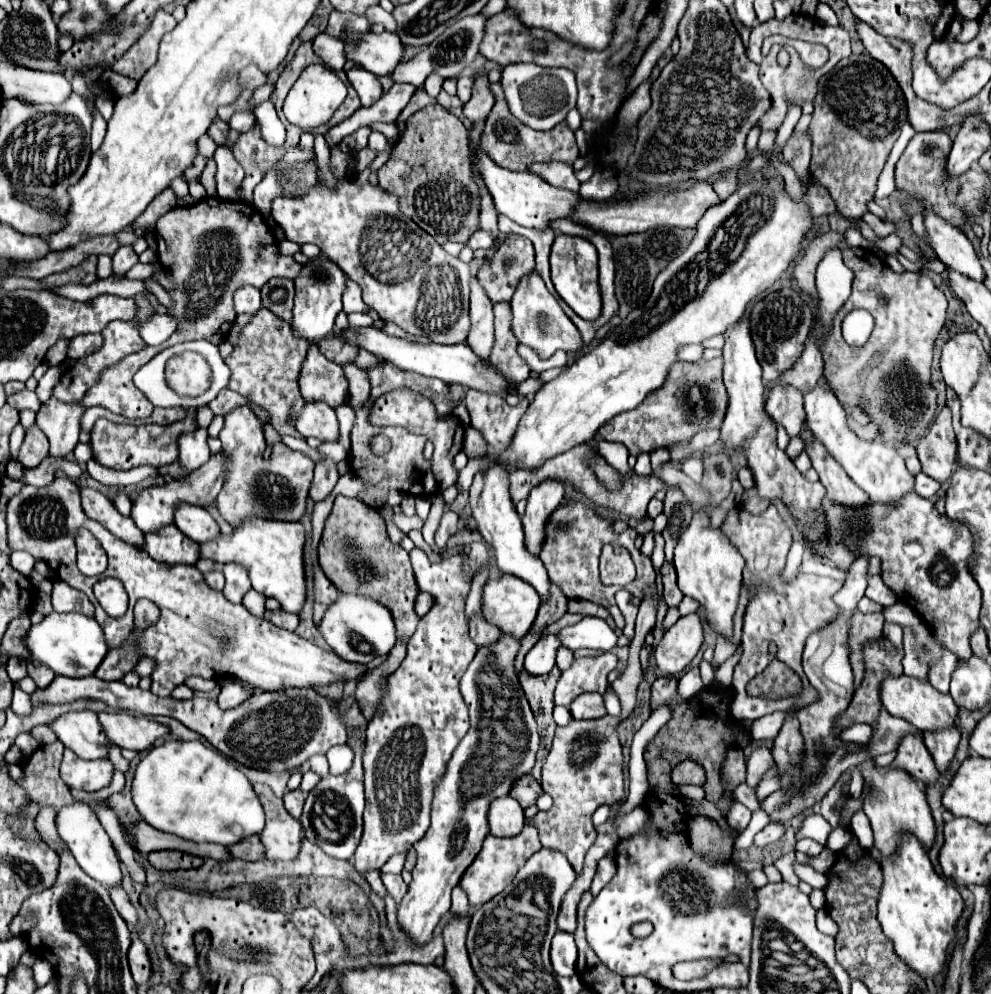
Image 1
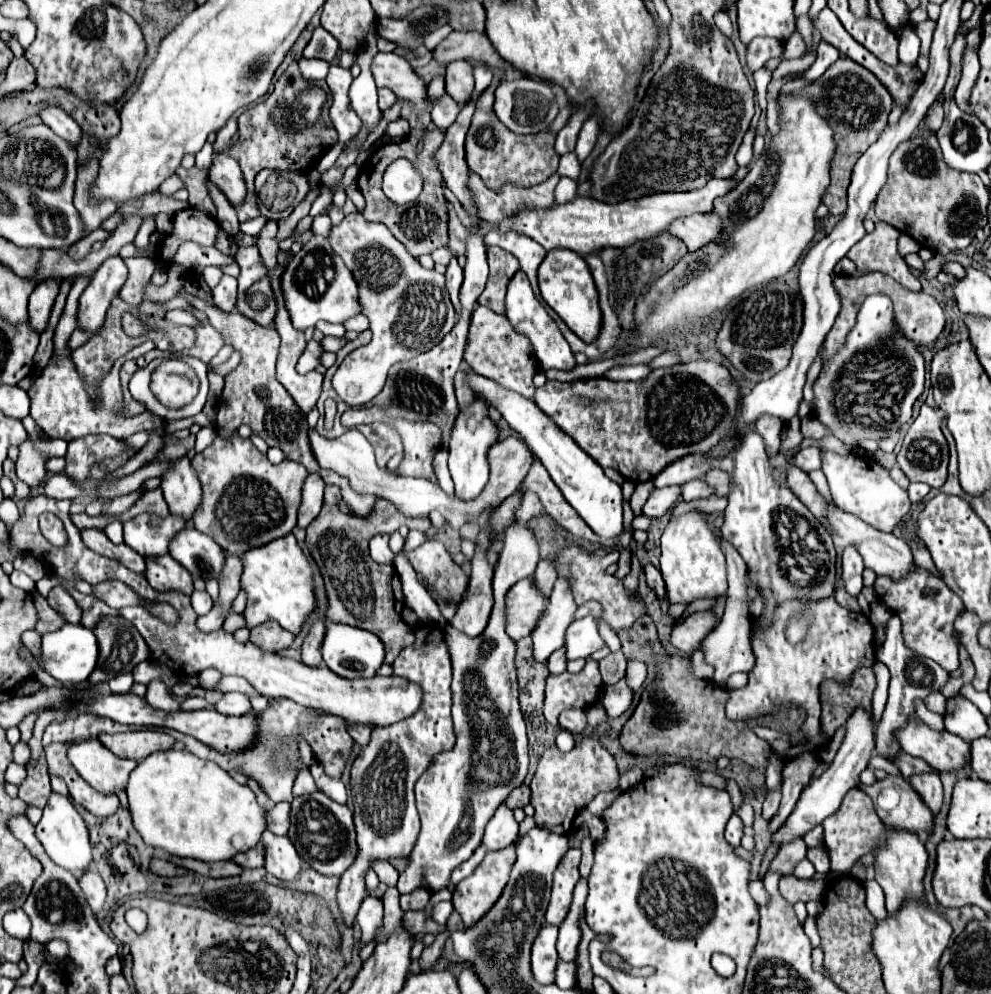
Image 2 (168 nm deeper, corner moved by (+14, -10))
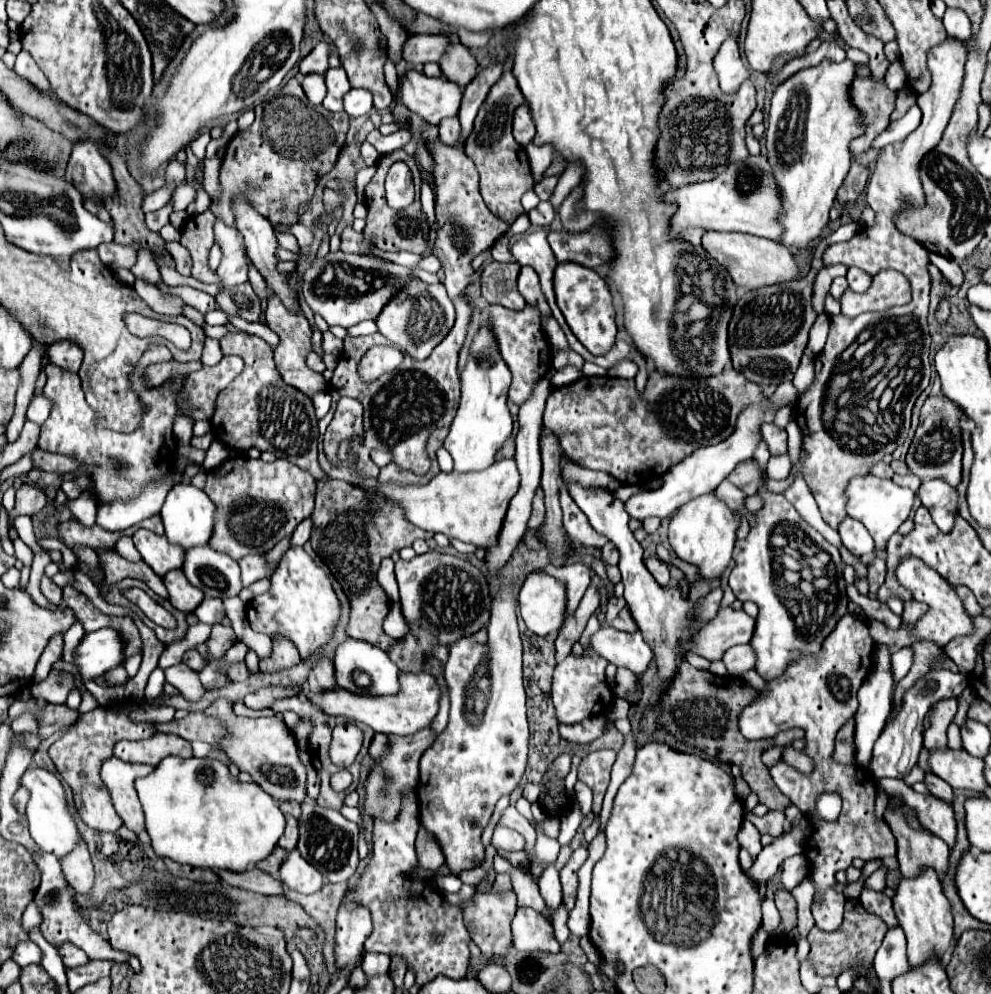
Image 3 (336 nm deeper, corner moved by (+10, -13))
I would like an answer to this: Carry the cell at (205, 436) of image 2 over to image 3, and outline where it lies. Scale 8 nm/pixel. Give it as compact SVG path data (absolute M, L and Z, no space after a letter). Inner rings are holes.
M214 441L212 445L210 445L210 449L206 451L206 459L204 459L204 469L208 469L208 471L212 471L212 469L216 469L216 467L220 467L226 459L228 459L228 447L226 445L222 445L220 441Z

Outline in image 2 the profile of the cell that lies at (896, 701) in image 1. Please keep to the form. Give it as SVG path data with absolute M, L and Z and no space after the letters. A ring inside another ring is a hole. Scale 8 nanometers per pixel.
M910 716L906 726L894 732L896 740L900 742L902 750L912 756L926 760L936 770L956 770L966 762L968 744L946 732L946 730L932 730L928 724L918 720L918 716Z

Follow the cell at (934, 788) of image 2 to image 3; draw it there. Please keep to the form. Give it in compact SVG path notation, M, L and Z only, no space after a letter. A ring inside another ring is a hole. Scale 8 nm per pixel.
M878 779L878 785L886 793L898 793L904 797L910 809L916 809L920 825L930 831L932 835L940 837L950 849L956 845L956 819L952 805L938 801L934 795L920 795L900 779Z

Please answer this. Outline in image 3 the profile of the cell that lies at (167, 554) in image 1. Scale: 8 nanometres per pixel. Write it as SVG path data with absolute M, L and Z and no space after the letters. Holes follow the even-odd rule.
M170 571L164 577L164 585L170 593L170 603L186 613L192 613L204 599L204 593L190 585L182 571Z

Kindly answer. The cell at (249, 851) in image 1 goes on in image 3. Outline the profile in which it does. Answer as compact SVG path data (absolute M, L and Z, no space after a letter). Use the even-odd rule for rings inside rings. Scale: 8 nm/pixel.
M276 847L276 849L270 853L270 857L266 857L266 861L260 861L256 867L276 877L276 875L278 875L278 869L280 869L280 865L282 865L282 861L286 859L286 853L288 853L286 849Z

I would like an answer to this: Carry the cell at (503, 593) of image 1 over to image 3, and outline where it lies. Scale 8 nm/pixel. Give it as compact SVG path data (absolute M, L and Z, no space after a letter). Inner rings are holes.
M544 571L530 573L520 589L520 615L532 633L556 633L566 619L566 585Z

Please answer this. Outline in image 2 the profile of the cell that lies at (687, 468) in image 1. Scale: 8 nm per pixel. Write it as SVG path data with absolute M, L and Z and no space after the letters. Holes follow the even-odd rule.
M698 478L682 484L680 488L682 488L682 498L686 502L688 500L696 500L696 498L708 498L708 496L712 496L712 490L706 486L706 482L702 482Z

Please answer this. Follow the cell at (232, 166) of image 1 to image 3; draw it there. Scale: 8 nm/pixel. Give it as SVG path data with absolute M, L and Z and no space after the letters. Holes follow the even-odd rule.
M204 131L204 133L200 133L200 135L194 139L194 143L190 145L190 147L192 147L192 151L194 151L194 155L196 155L198 159L204 159L204 151L206 151L208 141L210 141L210 133L208 133L208 131Z

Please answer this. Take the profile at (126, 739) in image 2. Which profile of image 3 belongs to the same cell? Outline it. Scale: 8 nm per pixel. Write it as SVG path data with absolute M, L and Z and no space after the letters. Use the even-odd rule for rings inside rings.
M156 733L144 741L118 741L114 755L128 763L146 763L156 767L168 755L178 755L182 759L192 757L192 747L190 741L178 735Z

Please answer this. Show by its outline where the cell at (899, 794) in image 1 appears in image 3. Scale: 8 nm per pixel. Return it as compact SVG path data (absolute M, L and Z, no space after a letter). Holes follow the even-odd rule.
M928 869L920 877L902 879L896 889L896 897L892 901L894 901L894 911L900 921L900 927L904 929L906 939L908 939L910 967L924 965L930 957L938 957L942 961L946 949L952 943L954 921L952 921L952 913L950 913L950 903L942 891L938 875L932 869Z

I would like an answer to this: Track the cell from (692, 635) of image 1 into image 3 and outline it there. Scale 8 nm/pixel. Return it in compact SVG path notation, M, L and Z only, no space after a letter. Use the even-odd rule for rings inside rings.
M720 609L716 619L700 627L692 641L684 645L686 651L698 653L708 661L722 659L722 653L734 645L750 643L756 629L756 619L750 617L744 609Z

